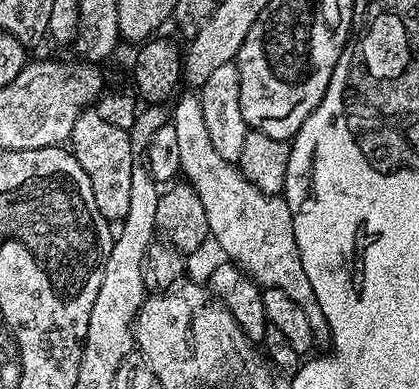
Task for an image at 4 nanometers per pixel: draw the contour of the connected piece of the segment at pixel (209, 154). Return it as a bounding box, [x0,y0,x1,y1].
[171,94,331,341]

